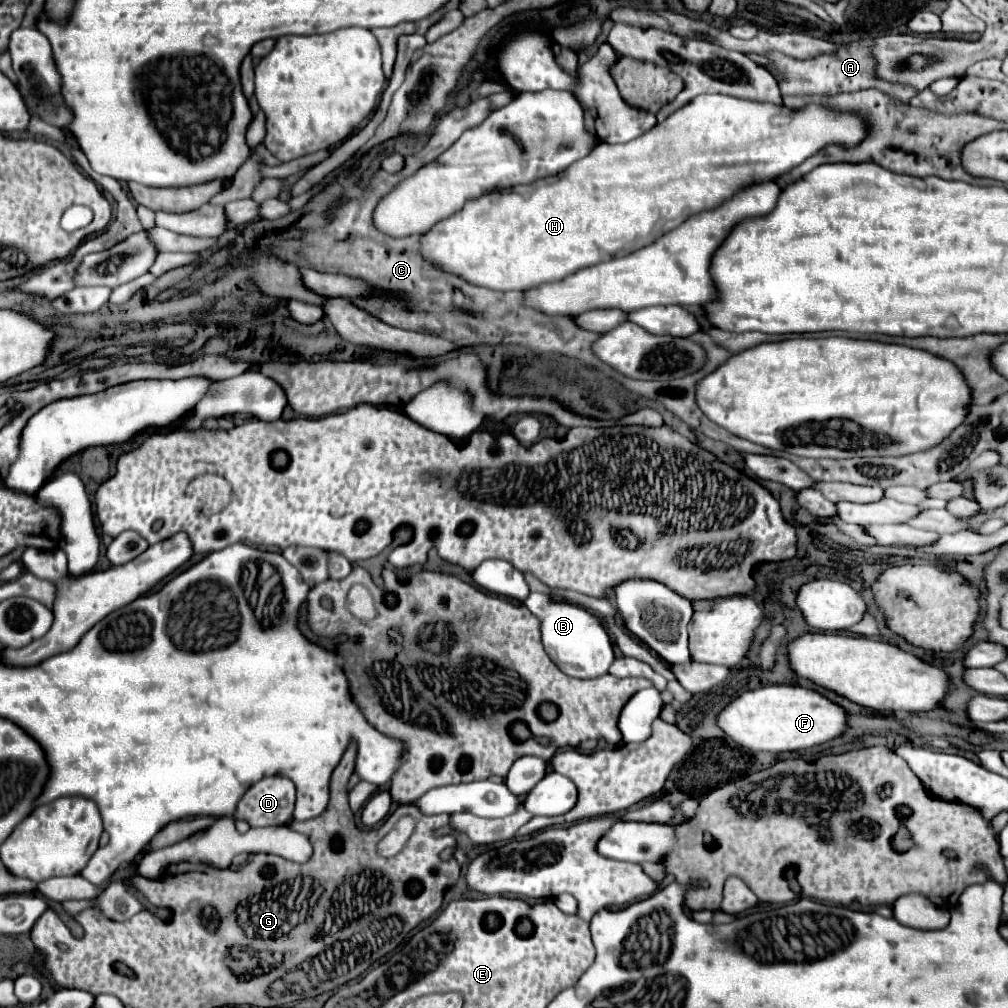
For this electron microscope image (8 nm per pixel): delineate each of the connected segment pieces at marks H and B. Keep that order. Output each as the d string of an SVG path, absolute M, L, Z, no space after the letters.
M699 95L691 103L687 103L685 107L675 111L673 115L669 115L663 123L657 123L655 127L651 127L647 133L643 133L641 137L637 137L631 143L625 143L625 145L599 143L587 157L583 157L583 159L575 161L573 165L569 165L567 173L545 177L545 179L533 181L529 185L517 185L517 187L511 187L511 189L493 191L493 193L487 193L487 195L479 197L479 199L467 201L465 207L459 213L439 221L435 227L431 227L423 235L421 253L431 263L439 265L441 269L445 269L449 273L455 273L455 275L467 279L473 285L481 285L481 287L495 289L495 291L527 291L527 289L539 287L543 283L561 281L563 277L567 277L567 275L571 275L571 273L575 273L579 269L603 263L603 261L607 261L607 259L611 259L611 257L615 257L615 255L619 255L623 251L627 255L627 253L633 253L635 249L641 249L643 245L651 245L663 233L669 233L679 223L683 223L687 217L697 215L697 213L707 211L707 209L715 209L715 205L721 205L721 201L731 199L735 193L739 193L747 185L753 185L757 181L775 181L783 173L799 167L805 159L809 159L815 153L819 153L819 149L823 149L827 145L843 145L843 147L849 149L849 147L859 145L867 135L869 135L869 121L863 115L855 113L855 111L837 111L833 107L825 107L825 105L817 105L817 103L809 103L803 109L789 109L785 105L747 101L747 99L739 99L739 97L731 97L731 95Z
M531 593L525 599L525 605L541 621L545 651L563 673L577 679L593 679L607 673L607 669L615 661L615 653L613 653L611 637L597 615L573 603L553 599L545 593Z

